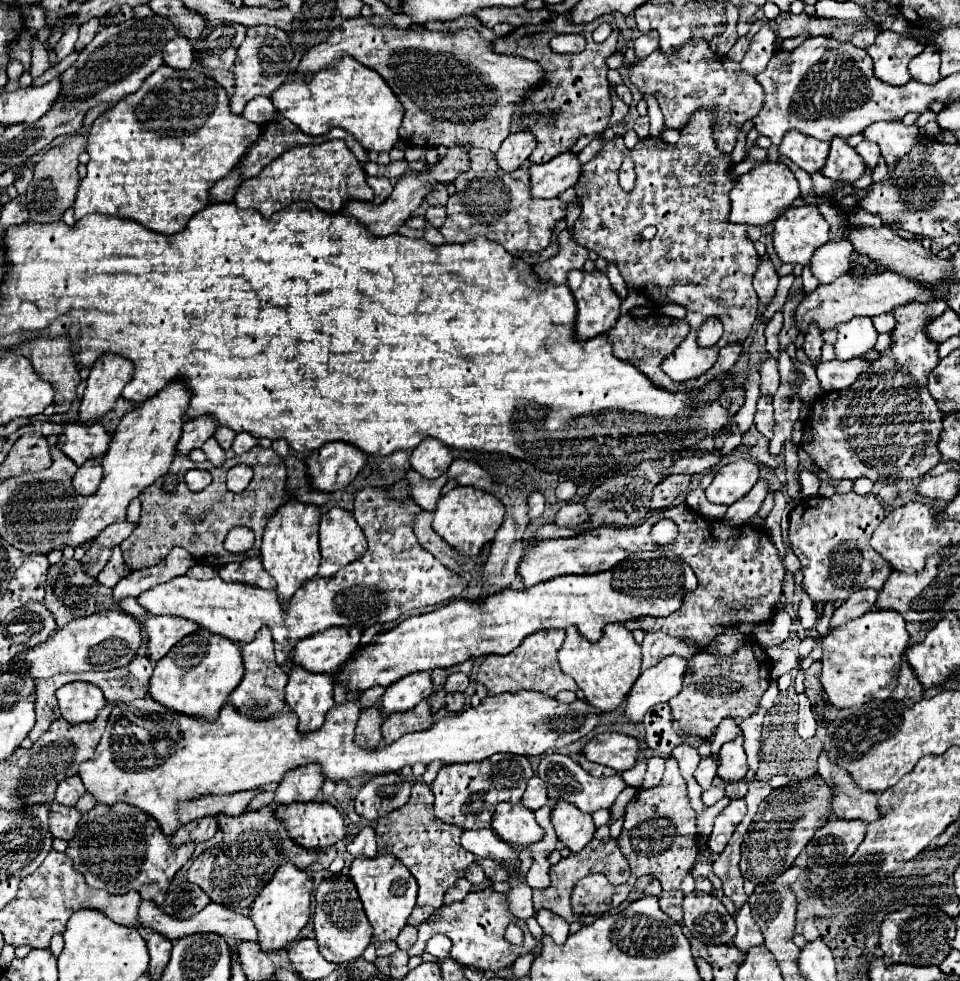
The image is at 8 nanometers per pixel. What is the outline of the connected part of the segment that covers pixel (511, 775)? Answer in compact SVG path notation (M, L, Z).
M494 754L484 762L448 764L438 772L436 780L432 782L432 792L436 796L434 812L442 822L460 826L462 830L490 828L496 804L518 804L532 776L534 772L528 758L514 754Z

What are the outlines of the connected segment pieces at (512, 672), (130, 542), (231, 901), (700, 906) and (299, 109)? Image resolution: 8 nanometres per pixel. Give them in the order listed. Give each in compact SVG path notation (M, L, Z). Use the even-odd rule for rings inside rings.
M546 630L540 634L530 634L512 654L504 658L486 656L476 672L476 682L484 684L488 688L490 696L502 694L502 692L518 692L518 690L534 690L542 692L546 696L556 696L562 690L576 692L578 686L572 678L568 678L556 660L556 652L560 650L564 642L564 630Z
M256 446L250 452L246 452L244 456L226 460L226 464L220 468L214 468L208 460L202 464L194 464L190 458L176 456L172 462L172 470L168 474L176 474L180 478L176 492L172 492L172 494L162 492L162 480L158 478L152 486L148 486L140 494L140 502L142 502L140 524L120 544L120 548L124 552L124 562L128 566L132 566L134 570L140 570L144 566L154 566L174 546L184 546L188 552L196 554L196 558L200 558L202 562L218 562L218 566L224 566L230 562L242 562L244 558L250 558L250 556L260 556L262 532L264 532L268 518L272 514L276 514L276 510L284 502L288 502L288 496L284 492L286 466L284 466L284 460L272 448ZM238 464L248 464L254 468L254 478L242 494L234 494L226 488L226 472ZM192 468L208 470L212 474L212 484L204 492L192 492L184 484L184 474ZM234 526L246 526L256 534L256 542L254 542L252 550L248 550L244 554L232 554L232 552L224 550L222 542Z
M264 806L256 812L246 812L240 818L218 816L218 824L224 832L222 844L208 848L192 862L188 880L200 886L212 902L222 904L230 910L248 908L260 890L270 882L282 858L288 858L298 868L308 868L312 862L316 862L318 854L314 850L304 850L302 846L296 846L292 838L288 838L288 832L284 830L284 824L276 820L272 806Z
M686 894L682 902L684 926L702 944L730 944L736 934L736 922L724 904L710 894Z
M350 56L340 58L336 64L322 68L310 76L300 76L292 72L288 80L272 92L270 96L274 108L296 124L308 136L328 134L332 128L344 128L356 134L356 140L374 152L388 152L398 140L398 128L404 110L390 90L390 86L380 78L380 74L364 68Z

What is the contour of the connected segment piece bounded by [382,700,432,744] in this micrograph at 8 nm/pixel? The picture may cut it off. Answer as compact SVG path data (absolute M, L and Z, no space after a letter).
M420 702L416 708L408 710L408 712L396 712L390 714L384 724L382 724L382 736L384 736L384 744L396 742L400 736L410 734L410 732L418 732L418 730L428 730L428 726L432 726L432 714L430 714L430 706L428 702Z

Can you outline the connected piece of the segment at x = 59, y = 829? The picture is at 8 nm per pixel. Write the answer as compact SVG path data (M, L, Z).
M54 802L50 806L50 822L48 822L52 836L62 838L62 840L72 840L80 816L82 814L76 808L60 806L58 802Z

